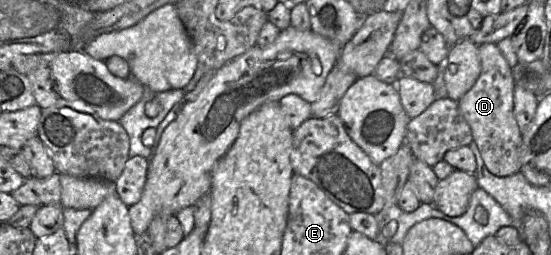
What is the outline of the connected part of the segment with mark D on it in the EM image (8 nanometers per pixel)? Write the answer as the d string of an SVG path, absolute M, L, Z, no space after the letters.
M494 43L478 45L481 72L475 84L458 100L458 106L468 123L473 142L477 145L485 167L498 177L520 171L522 134L514 117L514 80L512 68Z

